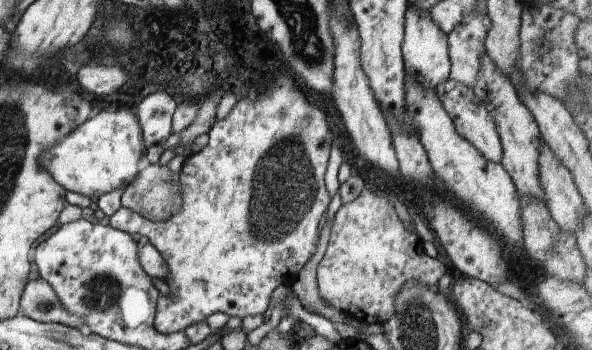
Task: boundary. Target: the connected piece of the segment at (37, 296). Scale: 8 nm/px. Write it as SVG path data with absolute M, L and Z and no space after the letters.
M41 278L26 284L20 297L19 314L39 323L60 323L86 331L82 319L64 310L53 288Z

